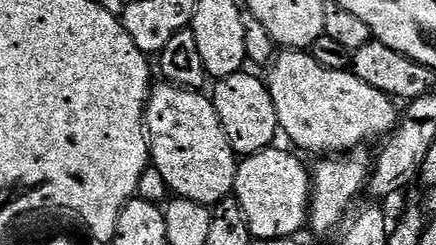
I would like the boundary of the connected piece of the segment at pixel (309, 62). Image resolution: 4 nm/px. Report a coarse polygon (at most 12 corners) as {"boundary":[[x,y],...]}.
{"boundary":[[309,51],[268,72],[295,149],[349,154],[398,123],[391,96]]}

